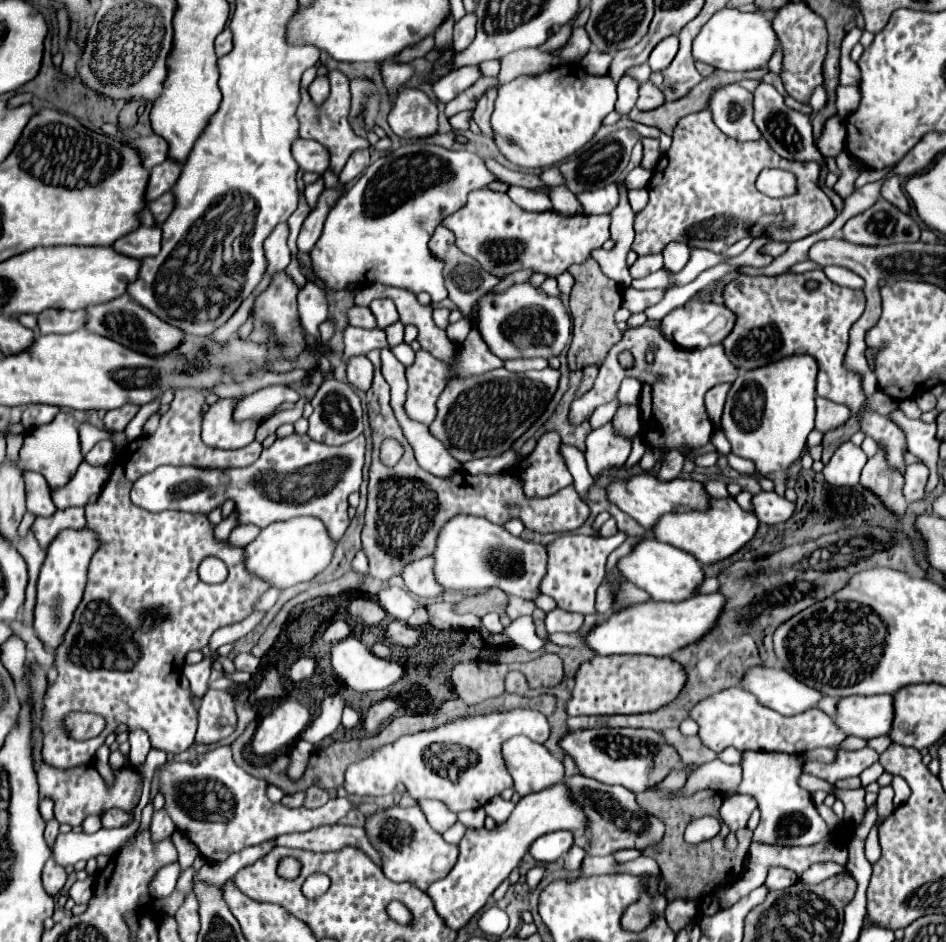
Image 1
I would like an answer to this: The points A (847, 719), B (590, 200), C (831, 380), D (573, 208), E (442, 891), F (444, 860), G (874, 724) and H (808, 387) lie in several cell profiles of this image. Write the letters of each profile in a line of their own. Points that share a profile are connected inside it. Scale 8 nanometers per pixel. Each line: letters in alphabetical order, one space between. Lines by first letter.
A G
B
C
D
E
F
H

